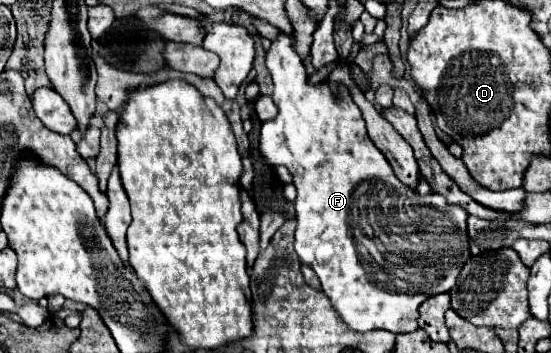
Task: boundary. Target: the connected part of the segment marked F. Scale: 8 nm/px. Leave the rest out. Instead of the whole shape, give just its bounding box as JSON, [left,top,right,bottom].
[259,33,469,333]

